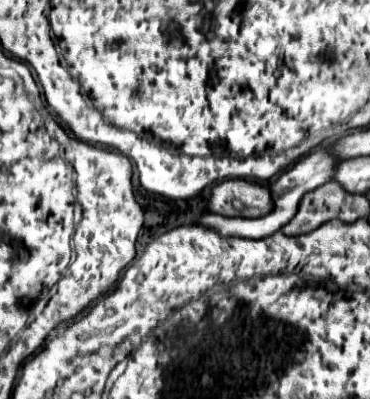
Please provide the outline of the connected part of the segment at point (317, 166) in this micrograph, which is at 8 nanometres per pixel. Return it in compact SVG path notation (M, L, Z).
M322 148L322 150L316 150L314 154L308 154L306 158L298 160L292 168L284 170L276 180L274 180L274 186L272 186L272 192L274 192L274 208L262 216L262 218L224 218L224 216L218 216L218 214L210 214L206 212L198 224L200 226L206 226L208 230L214 230L222 236L228 236L228 238L250 238L250 240L260 240L260 238L266 238L266 236L272 236L274 232L278 232L286 222L290 222L298 210L298 204L300 200L304 198L304 194L308 194L310 190L316 190L318 186L326 184L330 180L330 176L334 174L334 168L338 166L338 162L328 154L328 148Z

